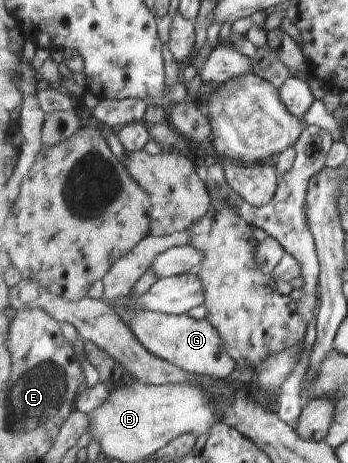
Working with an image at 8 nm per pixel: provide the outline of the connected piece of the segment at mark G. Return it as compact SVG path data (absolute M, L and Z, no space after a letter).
M141 311L130 325L137 338L153 354L189 372L227 380L239 368L238 362L226 351L222 334L208 318L196 319L189 313L172 315L157 311Z

